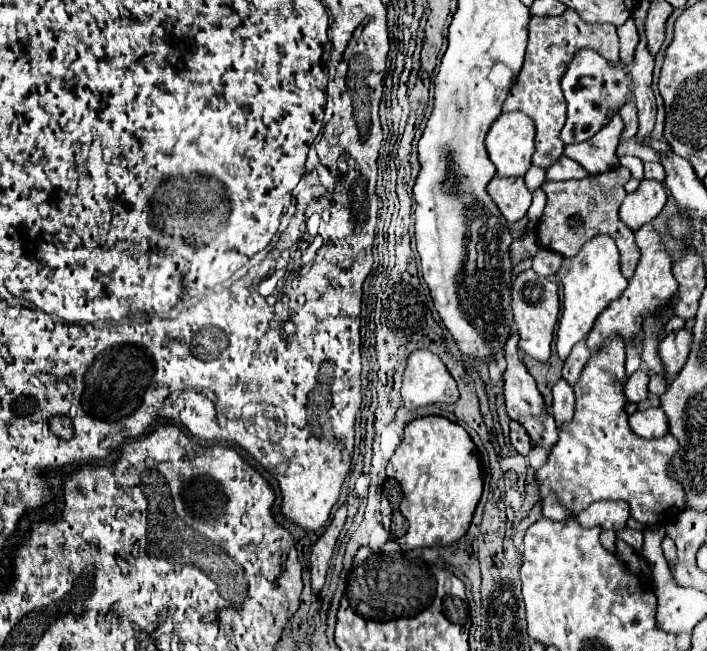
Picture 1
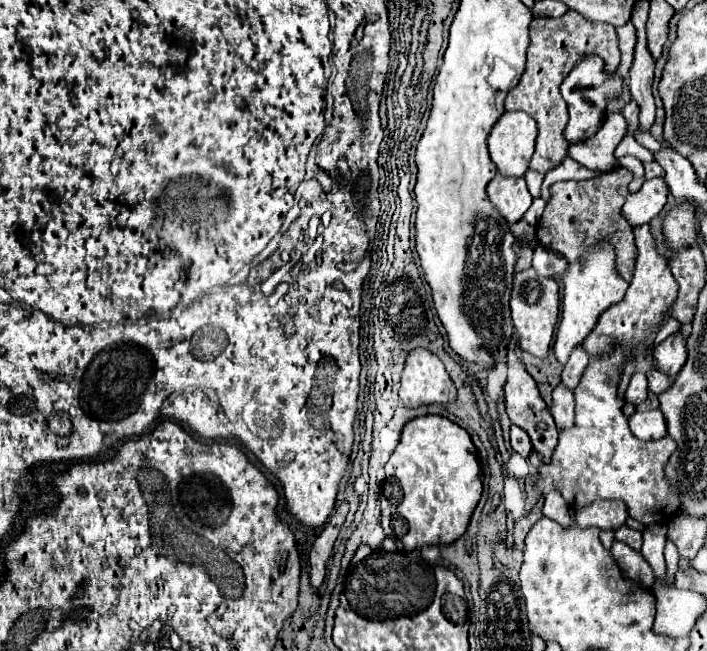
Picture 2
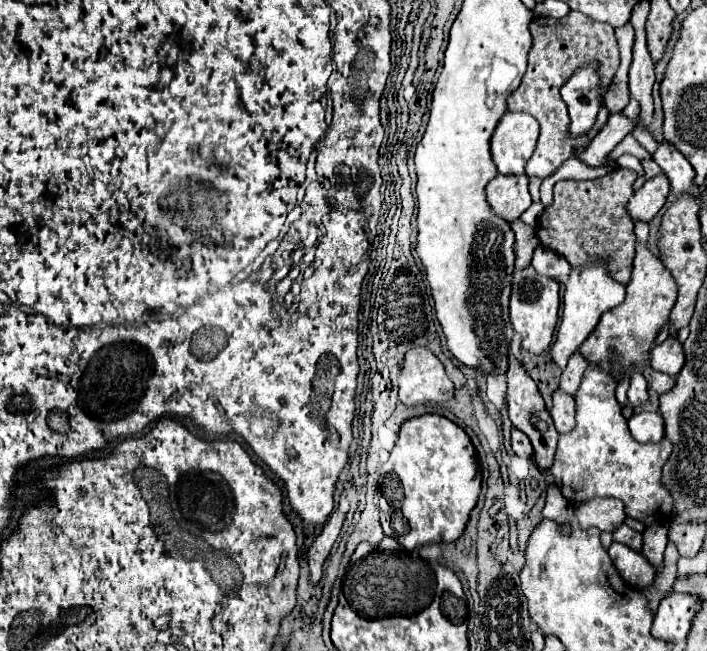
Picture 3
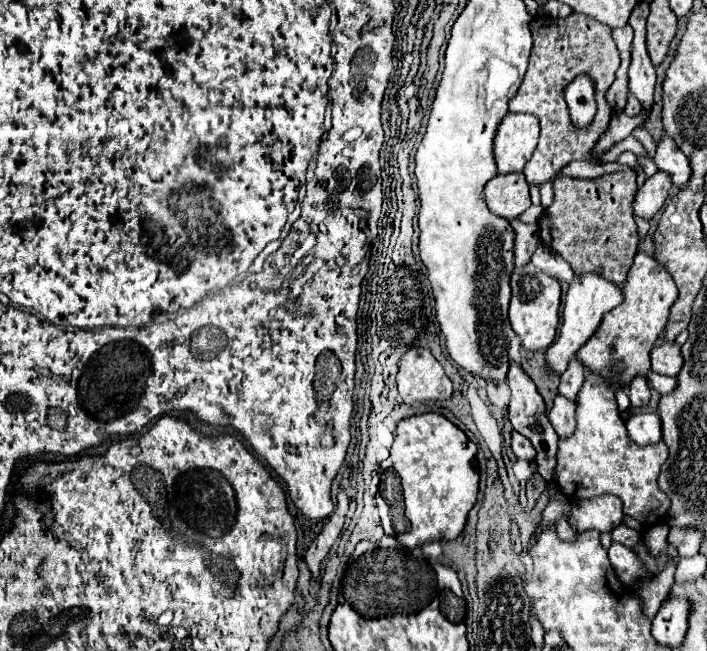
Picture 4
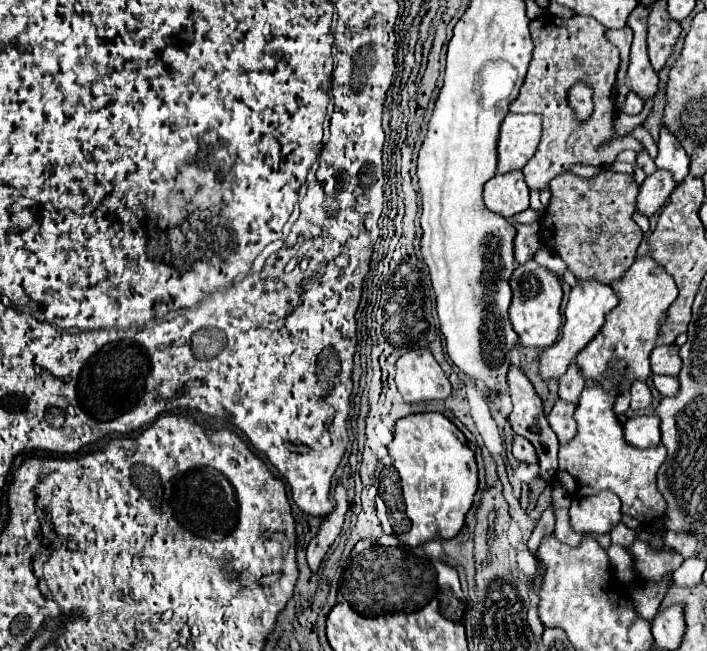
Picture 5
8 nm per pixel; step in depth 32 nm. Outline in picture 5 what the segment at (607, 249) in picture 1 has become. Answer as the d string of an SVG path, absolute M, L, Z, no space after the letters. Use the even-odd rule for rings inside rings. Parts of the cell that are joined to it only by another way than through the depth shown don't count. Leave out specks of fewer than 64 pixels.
M578 280L576 286L572 286L568 294L568 304L564 310L564 326L560 332L558 342L554 342L550 348L542 350L540 354L540 374L542 378L558 378L568 370L568 364L576 358L576 354L600 332L600 326L604 324L604 316L616 308L620 302L618 294L612 286L598 282L598 280Z

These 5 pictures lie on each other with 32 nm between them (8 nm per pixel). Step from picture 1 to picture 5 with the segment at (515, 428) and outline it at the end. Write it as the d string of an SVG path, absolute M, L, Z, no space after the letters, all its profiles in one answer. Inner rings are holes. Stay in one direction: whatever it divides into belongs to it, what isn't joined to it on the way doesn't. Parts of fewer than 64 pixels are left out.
M514 436L514 442L512 442L512 454L514 454L516 460L526 462L526 464L536 464L536 462L538 462L534 446L532 446L526 438L522 438L522 436Z

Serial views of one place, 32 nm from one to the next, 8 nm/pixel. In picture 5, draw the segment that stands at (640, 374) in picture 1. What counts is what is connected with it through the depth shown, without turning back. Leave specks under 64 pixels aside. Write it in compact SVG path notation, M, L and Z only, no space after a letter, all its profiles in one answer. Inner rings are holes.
M632 382L632 388L630 388L630 408L632 410L642 410L642 408L648 408L652 402L652 394L650 394L650 388L646 382Z

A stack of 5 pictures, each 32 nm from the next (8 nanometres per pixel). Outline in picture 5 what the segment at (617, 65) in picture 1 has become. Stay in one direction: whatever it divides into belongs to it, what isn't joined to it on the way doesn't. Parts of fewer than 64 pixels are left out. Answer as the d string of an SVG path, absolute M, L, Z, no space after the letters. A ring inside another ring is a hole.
M576 82L570 90L568 90L568 104L574 110L576 120L586 122L592 116L594 110L594 102L592 102L592 88L586 82Z

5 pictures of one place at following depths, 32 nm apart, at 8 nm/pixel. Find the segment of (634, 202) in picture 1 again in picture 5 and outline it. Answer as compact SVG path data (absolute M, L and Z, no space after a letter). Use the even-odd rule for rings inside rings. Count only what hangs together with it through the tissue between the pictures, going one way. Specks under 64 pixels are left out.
M656 170L640 186L640 192L636 198L636 212L644 216L652 216L664 206L664 202L668 200L674 188L676 184L672 184L672 176L668 176L668 172L664 170Z

